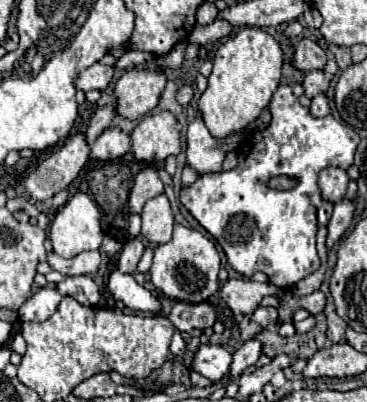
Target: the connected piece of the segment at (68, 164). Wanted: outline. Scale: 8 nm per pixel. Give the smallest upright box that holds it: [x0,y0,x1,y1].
[23,134,89,202]

